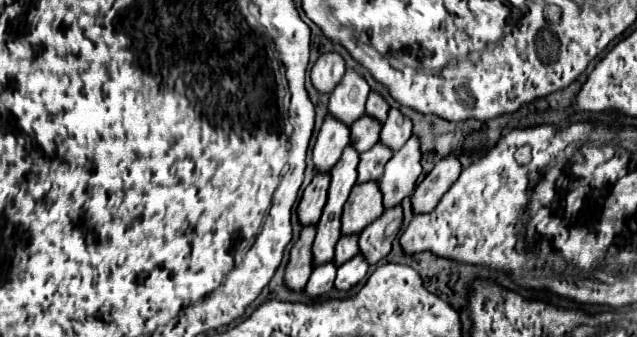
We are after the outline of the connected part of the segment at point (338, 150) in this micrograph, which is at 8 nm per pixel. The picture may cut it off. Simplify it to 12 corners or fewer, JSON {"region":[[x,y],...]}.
{"region":[[328,115],[312,151],[314,169],[330,173],[350,141],[348,125]]}

